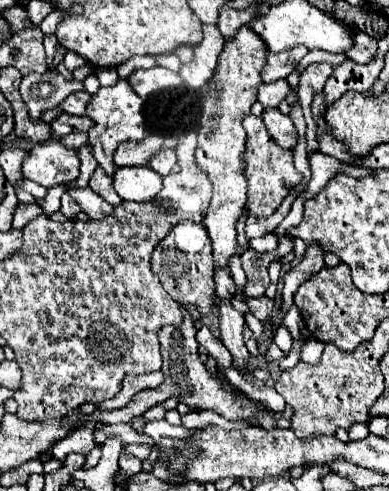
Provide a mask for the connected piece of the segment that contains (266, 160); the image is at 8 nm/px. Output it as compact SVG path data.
M249 114L243 120L243 128L247 130L247 144L245 144L245 154L243 154L243 162L245 162L243 174L247 180L247 188L249 188L245 206L247 206L249 216L265 218L265 216L271 216L279 208L279 204L289 194L289 190L303 180L303 174L293 166L293 154L289 150L279 148L271 140L261 118Z

